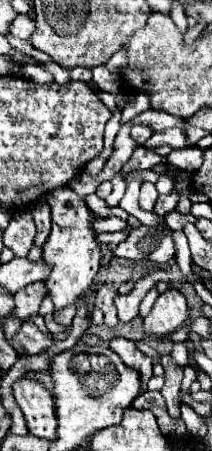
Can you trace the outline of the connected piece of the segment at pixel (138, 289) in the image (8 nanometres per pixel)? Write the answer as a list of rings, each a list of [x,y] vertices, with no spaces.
[[[156,270],[148,276],[144,276],[128,296],[116,296],[114,302],[116,302],[116,308],[118,308],[118,320],[120,322],[130,322],[138,316],[138,306],[144,298],[144,294],[156,284],[156,282],[169,282],[168,273],[164,270]]]

